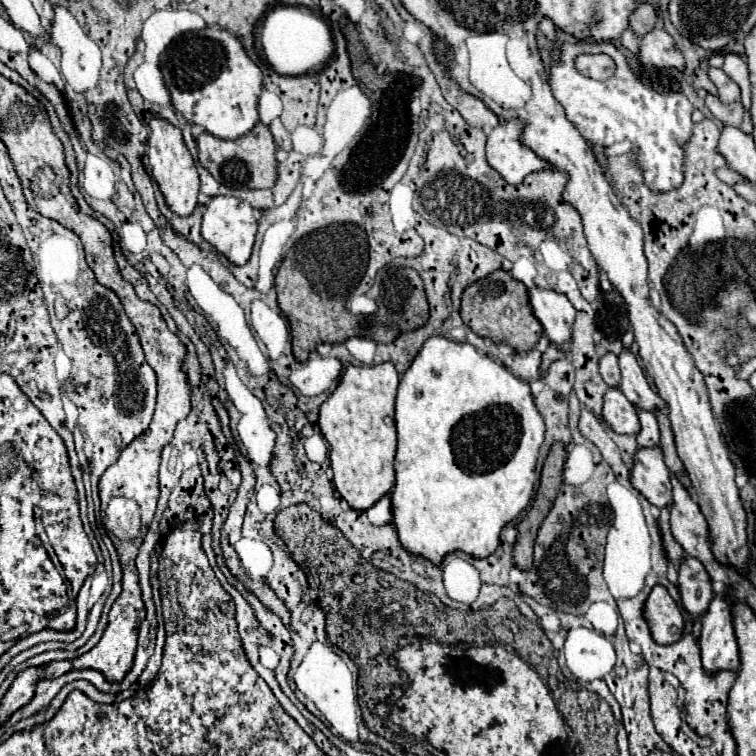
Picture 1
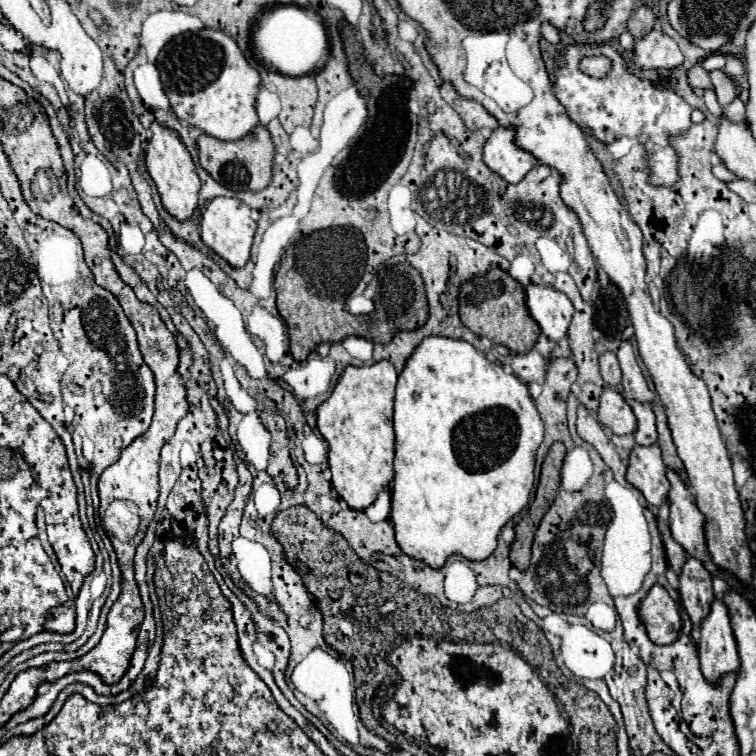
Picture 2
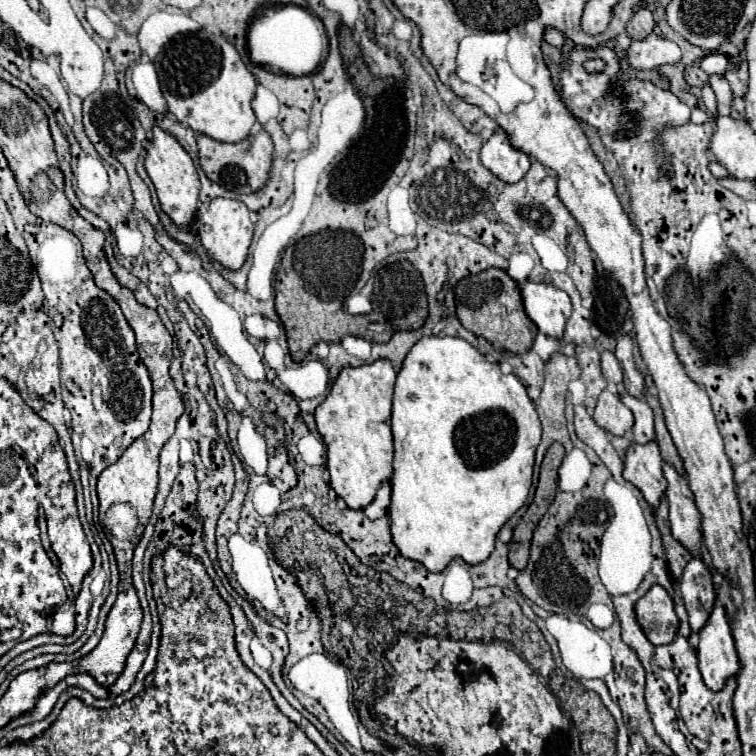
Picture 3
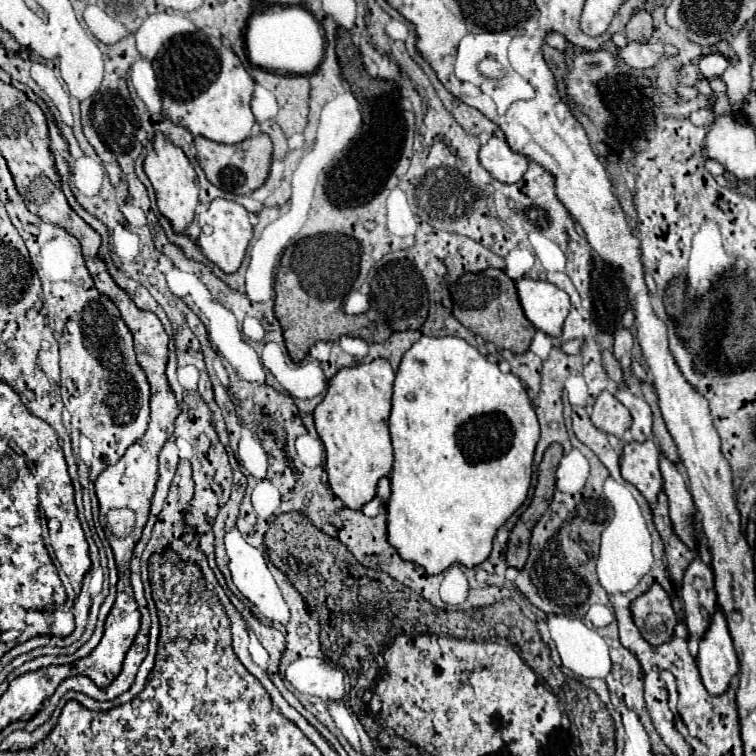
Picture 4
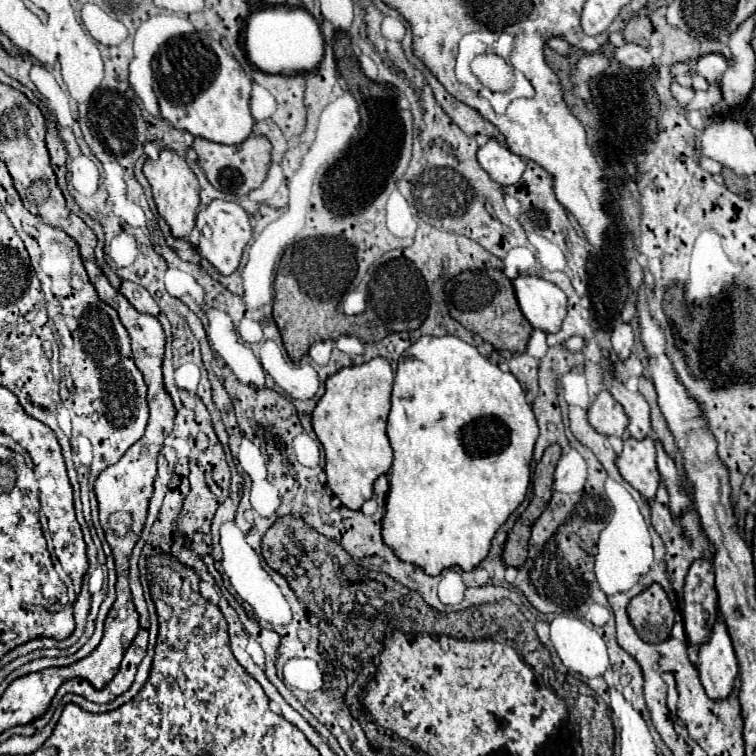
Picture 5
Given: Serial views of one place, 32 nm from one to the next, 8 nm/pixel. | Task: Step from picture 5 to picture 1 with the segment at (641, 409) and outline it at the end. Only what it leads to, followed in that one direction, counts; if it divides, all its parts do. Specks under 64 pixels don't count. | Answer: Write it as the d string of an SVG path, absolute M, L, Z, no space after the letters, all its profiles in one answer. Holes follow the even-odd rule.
M640 410L638 416L640 416L640 422L642 422L642 430L636 436L638 446L642 446L642 448L658 446L660 444L660 428L658 428L656 416L652 412L646 412L646 410Z

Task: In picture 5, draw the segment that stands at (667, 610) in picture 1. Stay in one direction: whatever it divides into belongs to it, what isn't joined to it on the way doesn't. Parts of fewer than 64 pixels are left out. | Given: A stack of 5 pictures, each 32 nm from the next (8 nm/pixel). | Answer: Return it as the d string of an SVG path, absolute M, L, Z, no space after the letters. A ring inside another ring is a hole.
M652 584L648 590L634 596L628 614L644 642L660 644L670 638L676 614L660 584Z

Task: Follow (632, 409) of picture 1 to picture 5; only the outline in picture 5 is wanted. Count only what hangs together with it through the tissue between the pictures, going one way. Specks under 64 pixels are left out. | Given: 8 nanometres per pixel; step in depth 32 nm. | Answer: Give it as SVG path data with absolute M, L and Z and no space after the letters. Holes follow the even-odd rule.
M602 390L598 398L592 402L588 408L588 420L604 436L618 436L622 438L626 426L628 426L628 416L624 408L612 398L608 390Z

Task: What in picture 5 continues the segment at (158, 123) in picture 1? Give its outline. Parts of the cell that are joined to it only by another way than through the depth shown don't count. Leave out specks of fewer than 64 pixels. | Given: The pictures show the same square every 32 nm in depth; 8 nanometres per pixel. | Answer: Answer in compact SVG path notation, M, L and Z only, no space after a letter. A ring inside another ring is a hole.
M160 148L160 154L156 160L148 158L144 162L144 174L146 174L148 182L152 184L154 202L158 206L158 212L168 222L168 226L172 228L172 234L176 238L190 236L194 220L196 220L196 210L200 204L200 196L198 196L200 184L198 184L196 174L192 172L188 162L184 160L184 156L172 148Z

